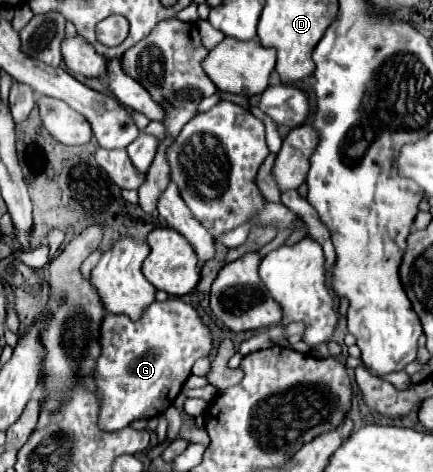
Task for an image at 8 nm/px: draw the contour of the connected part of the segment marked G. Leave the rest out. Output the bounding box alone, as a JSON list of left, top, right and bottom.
[96,296,212,432]

